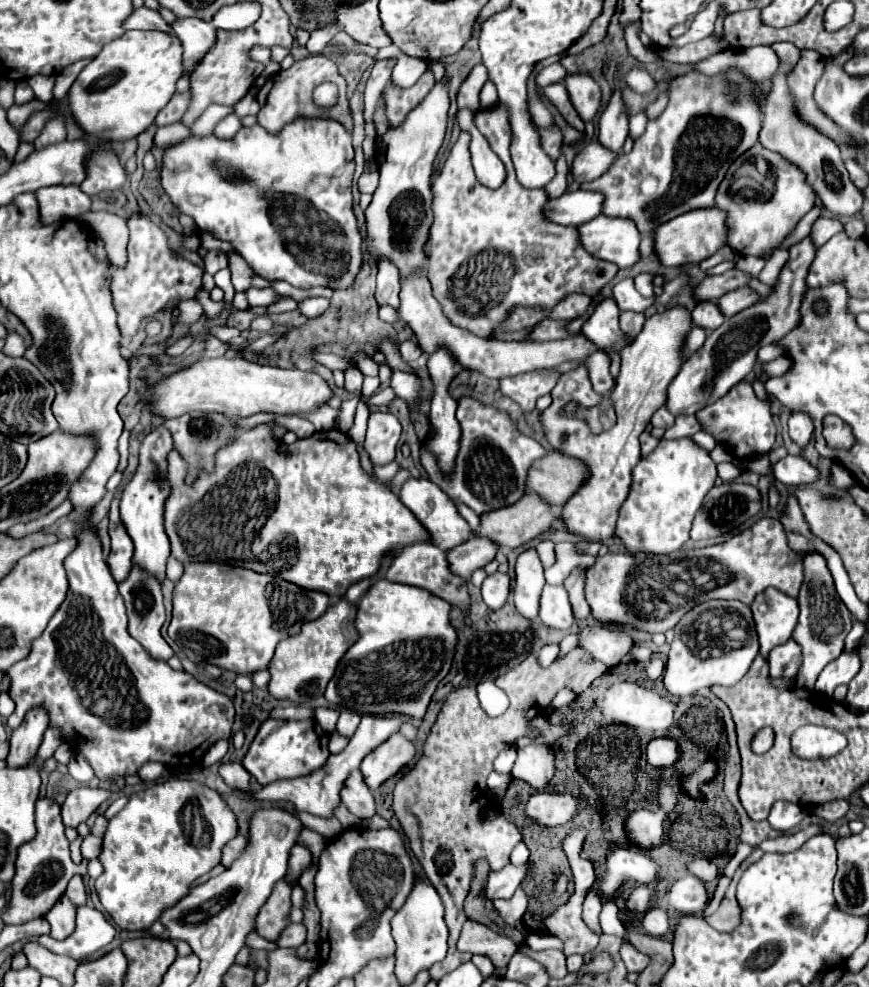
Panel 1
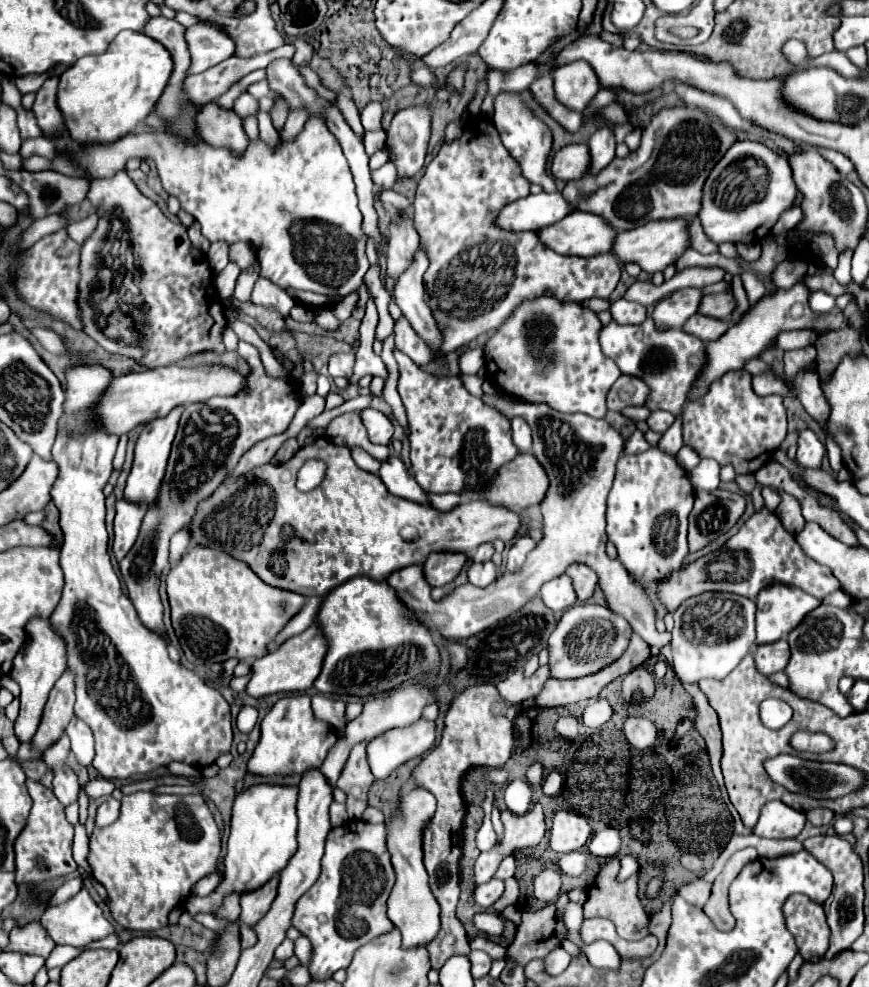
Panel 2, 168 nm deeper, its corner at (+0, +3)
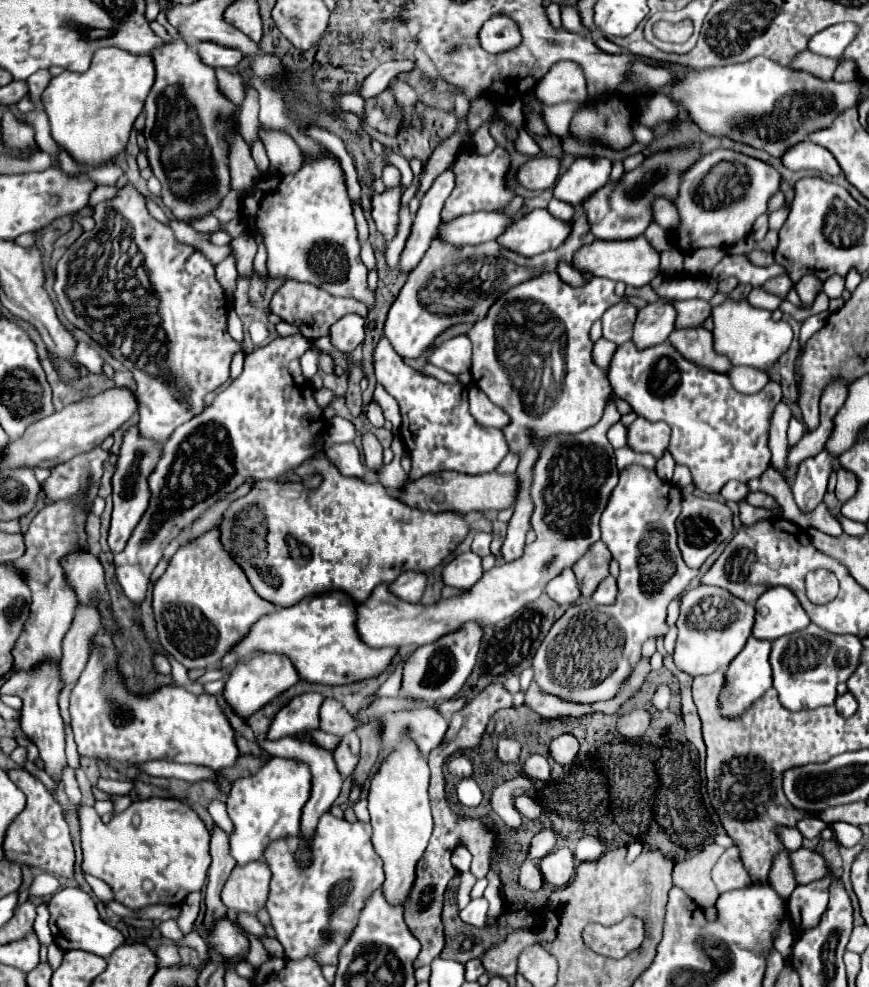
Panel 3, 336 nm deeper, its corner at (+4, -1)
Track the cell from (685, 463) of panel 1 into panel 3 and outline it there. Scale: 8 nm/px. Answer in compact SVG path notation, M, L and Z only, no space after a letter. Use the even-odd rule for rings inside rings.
M628 466L620 470L620 480L610 494L610 500L602 512L600 518L600 530L602 530L602 542L612 552L612 558L620 564L620 576L618 576L618 600L612 606L596 606L590 604L590 608L578 608L578 614L574 616L572 606L568 612L564 612L562 618L558 618L544 638L542 646L538 648L532 668L534 668L534 682L550 694L556 694L566 700L574 702L596 702L596 700L608 700L616 696L624 680L630 676L634 664L640 660L642 644L650 636L664 636L666 626L666 608L670 600L680 596L684 588L690 584L690 580L698 574L698 570L692 570L684 564L680 548L676 544L676 518L682 510L682 492L672 482L660 480L654 470L642 468L642 466Z

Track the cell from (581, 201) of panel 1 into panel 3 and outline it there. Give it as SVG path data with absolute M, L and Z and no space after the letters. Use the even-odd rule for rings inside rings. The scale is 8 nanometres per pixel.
M474 212L474 214L458 216L450 224L440 224L438 236L456 246L482 244L502 236L506 226L514 224L516 220L518 214L510 216L504 212Z

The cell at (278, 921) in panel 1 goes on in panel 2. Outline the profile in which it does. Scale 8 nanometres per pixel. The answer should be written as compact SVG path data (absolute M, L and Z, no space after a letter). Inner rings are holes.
M272 876L262 888L244 892L240 896L240 906L242 906L240 922L254 926L270 910L270 904L276 898L276 890L278 890L278 876Z

